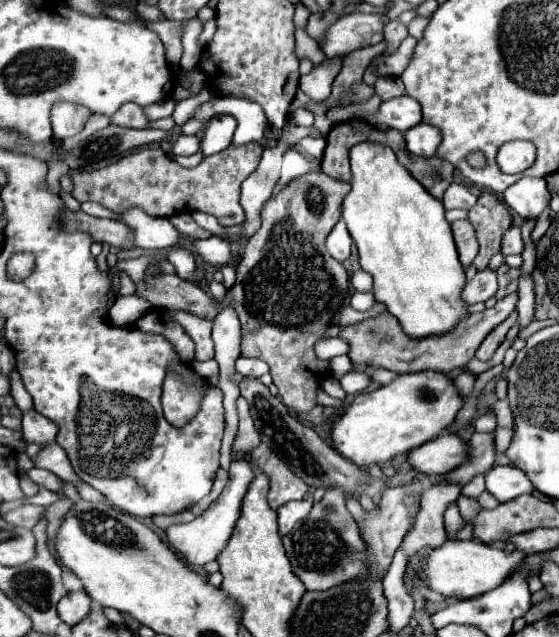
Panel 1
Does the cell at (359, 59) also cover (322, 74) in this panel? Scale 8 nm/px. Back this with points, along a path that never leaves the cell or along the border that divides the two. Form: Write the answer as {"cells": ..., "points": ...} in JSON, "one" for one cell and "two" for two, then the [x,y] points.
{"cells":"two","points":[[327,102],[328,98],[331,96],[332,93],[333,81],[335,80],[335,77],[337,77],[337,75],[341,72],[343,56]]}

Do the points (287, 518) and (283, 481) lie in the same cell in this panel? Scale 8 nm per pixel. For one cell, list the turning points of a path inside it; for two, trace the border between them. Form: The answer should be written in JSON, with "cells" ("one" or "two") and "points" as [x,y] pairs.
{"cells":"two","points":[[276,510],[279,507],[282,507],[283,505],[289,503],[289,501],[300,501],[310,496]]}

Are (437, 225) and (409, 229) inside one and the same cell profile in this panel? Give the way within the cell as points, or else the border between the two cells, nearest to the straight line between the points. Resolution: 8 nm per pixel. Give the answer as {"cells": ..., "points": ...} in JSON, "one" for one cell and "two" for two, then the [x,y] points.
{"cells":"one","points":[[423,228]]}

